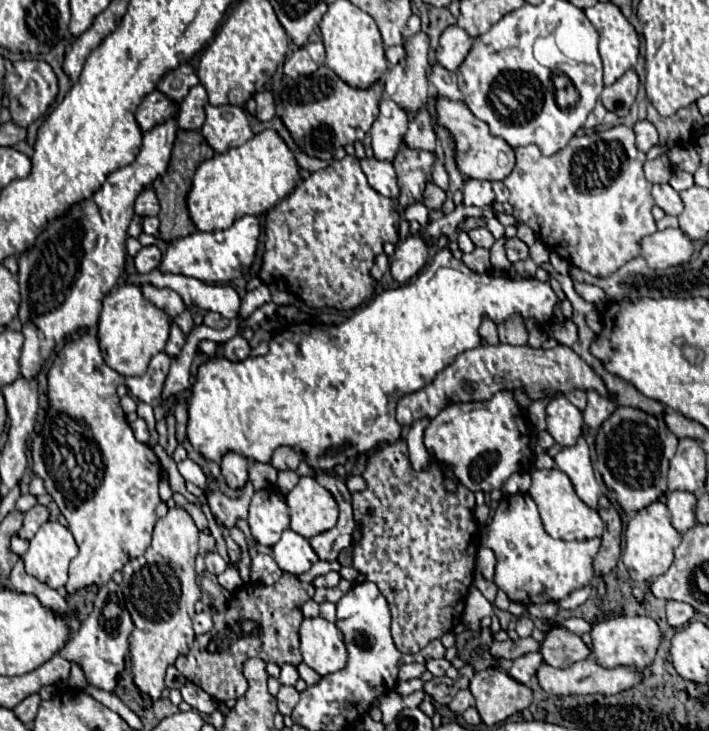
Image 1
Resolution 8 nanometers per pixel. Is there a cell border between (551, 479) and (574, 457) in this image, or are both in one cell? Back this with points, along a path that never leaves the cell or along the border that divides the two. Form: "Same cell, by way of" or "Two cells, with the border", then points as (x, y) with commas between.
Two cells, with the border (557, 468), (565, 472), (570, 478), (570, 483), (573, 483), (574, 491), (579, 495), (579, 498), (587, 506), (597, 509)

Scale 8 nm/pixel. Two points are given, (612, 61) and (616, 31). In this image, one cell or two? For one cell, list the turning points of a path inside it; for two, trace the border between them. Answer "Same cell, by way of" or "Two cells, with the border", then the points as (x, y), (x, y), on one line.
Same cell, by way of (617, 46)

